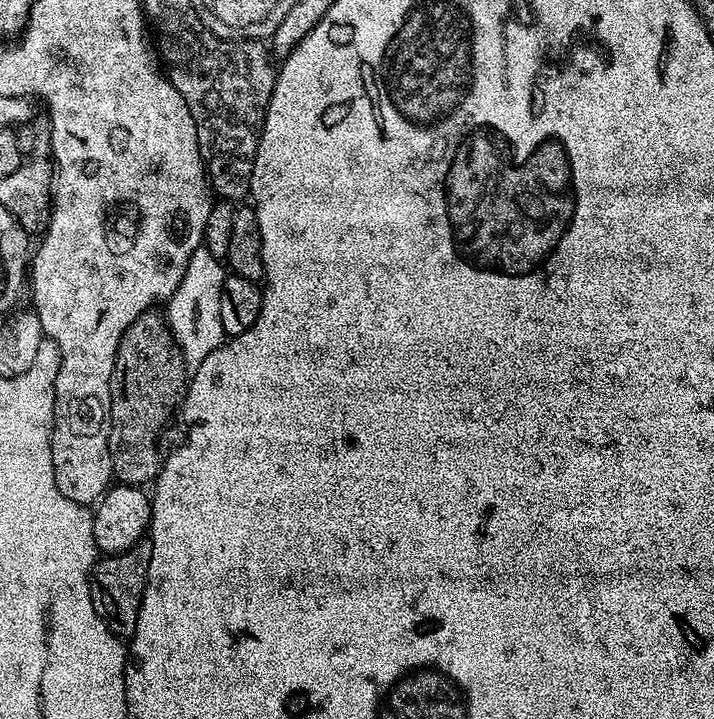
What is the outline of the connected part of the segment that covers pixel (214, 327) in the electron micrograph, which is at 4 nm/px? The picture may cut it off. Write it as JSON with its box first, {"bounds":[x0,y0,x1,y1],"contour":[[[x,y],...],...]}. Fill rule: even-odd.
{"bounds":[166,246,226,366],"contour":[[[204,246],[196,248],[194,254],[190,254],[188,269],[178,290],[174,290],[172,299],[167,301],[166,323],[184,356],[185,364],[189,366],[200,364],[206,354],[220,347],[226,339],[222,330],[222,313],[218,307],[225,275],[226,268],[220,258],[210,254]]]}

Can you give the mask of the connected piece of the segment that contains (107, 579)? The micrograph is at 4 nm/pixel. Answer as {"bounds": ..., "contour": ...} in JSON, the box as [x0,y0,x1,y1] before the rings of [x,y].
{"bounds":[90,542,151,638],"contour":[[[141,542],[130,550],[114,552],[96,561],[90,577],[94,610],[98,610],[98,614],[106,622],[106,626],[110,626],[110,630],[115,636],[130,638],[136,632],[151,557],[151,543]]]}

